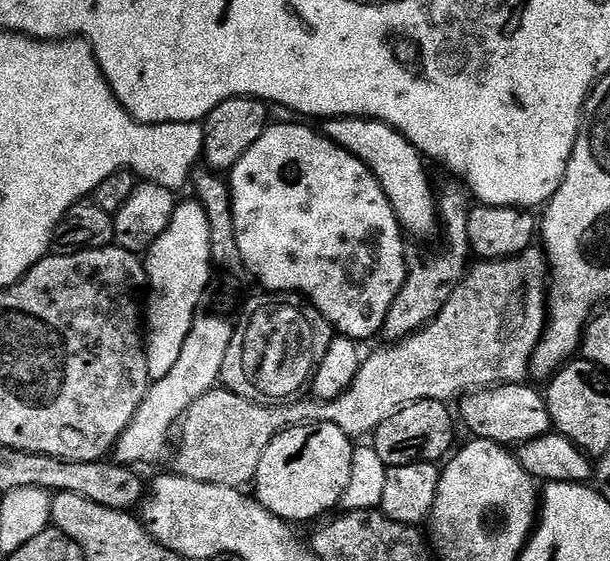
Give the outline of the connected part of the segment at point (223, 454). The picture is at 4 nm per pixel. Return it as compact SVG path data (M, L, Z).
M538 246L526 248L520 255L508 256L505 260L482 260L478 262L475 268L473 265L466 275L463 276L462 283L458 285L458 289L454 291L450 301L439 310L438 316L434 320L419 328L418 331L413 332L411 336L406 336L403 340L397 342L387 343L385 345L387 348L378 348L370 357L367 358L366 356L361 361L354 381L348 386L346 392L340 394L335 400L321 402L321 400L315 398L307 398L308 400L298 398L281 406L271 406L269 404L257 404L248 398L240 398L235 392L228 392L221 386L214 387L208 394L204 394L204 398L196 398L196 402L192 402L192 406L188 406L188 410L182 415L181 421L177 425L176 444L178 440L178 453L174 456L174 464L178 467L175 468L177 475L196 478L196 482L212 482L220 486L242 488L253 481L256 470L260 466L260 458L264 458L264 450L268 450L272 438L276 438L288 428L299 428L301 424L331 424L332 426L340 426L340 430L344 430L344 434L348 434L352 438L359 438L358 436L369 437L389 416L396 414L401 408L409 404L415 404L421 400L451 402L450 400L456 399L455 401L457 401L467 394L481 392L483 388L492 388L499 384L523 383L527 379L526 375L528 377L531 375L534 352L538 349L538 343L542 341L542 334L545 332L548 323L548 285L551 283L551 280L550 262L545 251Z

